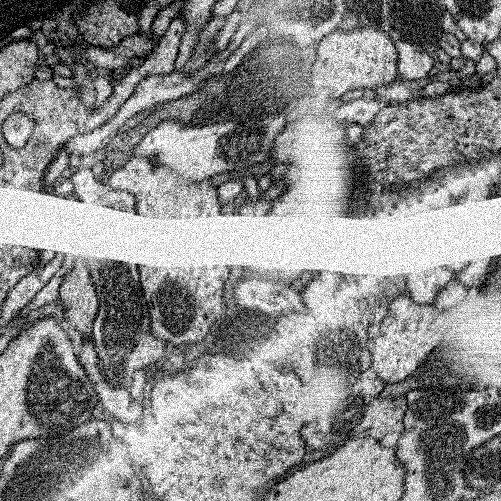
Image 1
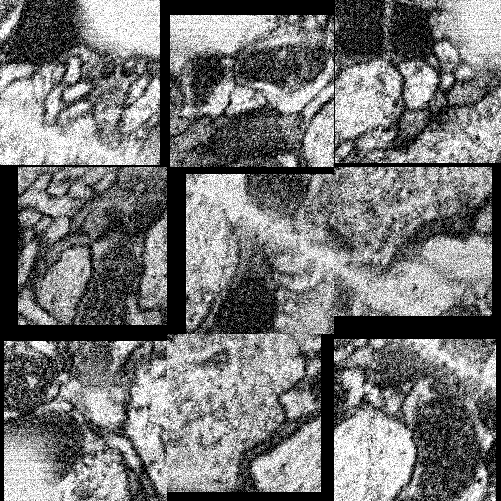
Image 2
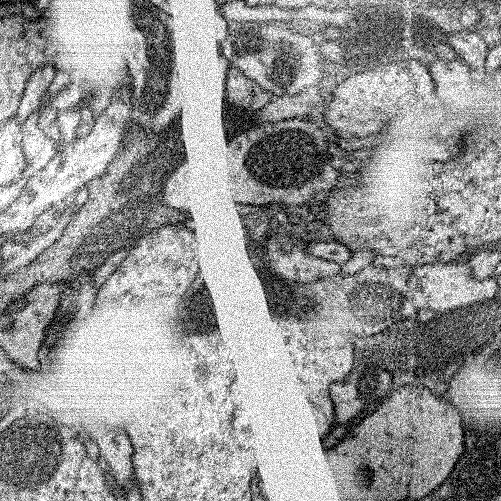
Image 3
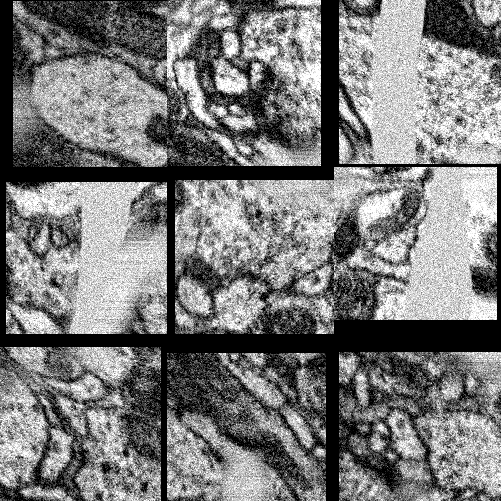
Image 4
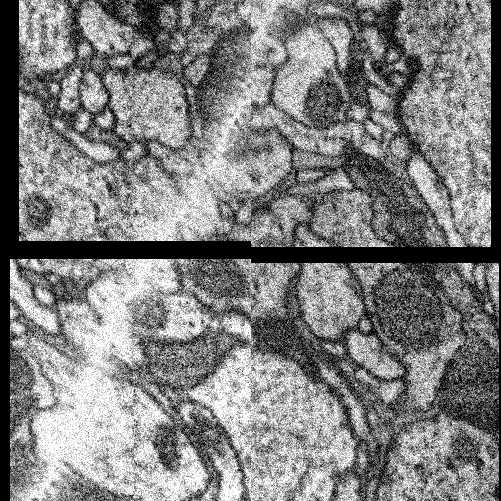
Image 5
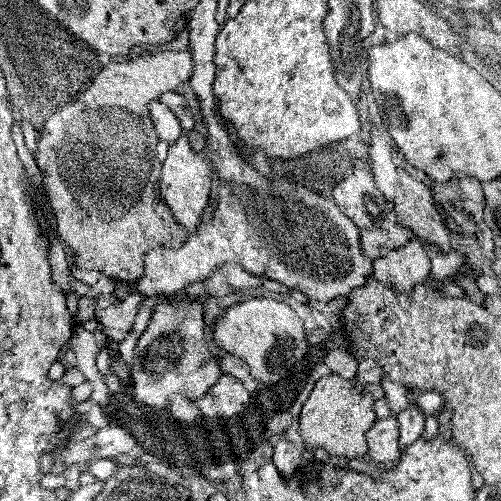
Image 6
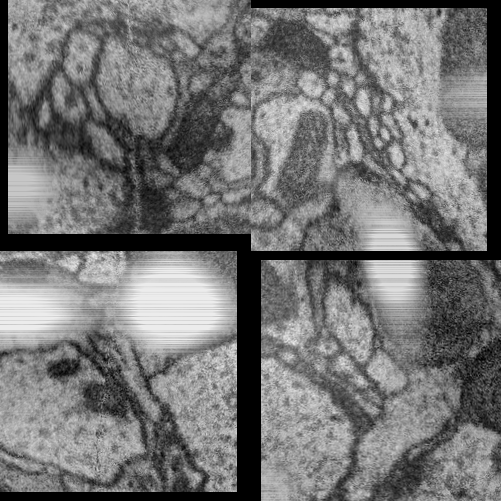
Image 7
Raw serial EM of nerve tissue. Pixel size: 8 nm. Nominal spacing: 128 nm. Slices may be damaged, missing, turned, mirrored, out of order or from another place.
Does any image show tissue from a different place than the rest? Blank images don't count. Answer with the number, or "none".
none

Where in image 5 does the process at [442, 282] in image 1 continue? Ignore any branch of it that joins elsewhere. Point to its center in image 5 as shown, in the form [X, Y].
[82, 329]

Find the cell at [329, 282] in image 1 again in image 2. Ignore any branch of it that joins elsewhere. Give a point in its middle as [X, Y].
[300, 284]

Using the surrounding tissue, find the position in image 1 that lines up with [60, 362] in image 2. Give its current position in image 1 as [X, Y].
[90, 378]

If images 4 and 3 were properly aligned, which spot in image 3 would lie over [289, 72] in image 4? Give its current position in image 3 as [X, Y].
[30, 70]

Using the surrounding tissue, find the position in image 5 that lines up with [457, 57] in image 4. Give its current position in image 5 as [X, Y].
[283, 366]

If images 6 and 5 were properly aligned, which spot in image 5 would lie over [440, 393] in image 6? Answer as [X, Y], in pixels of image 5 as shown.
[53, 152]

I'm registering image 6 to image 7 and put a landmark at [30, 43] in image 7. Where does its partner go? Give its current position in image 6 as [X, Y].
[440, 448]

